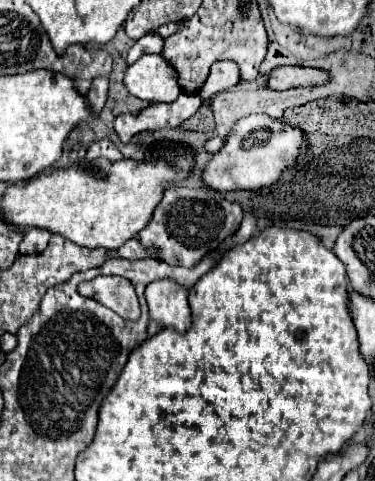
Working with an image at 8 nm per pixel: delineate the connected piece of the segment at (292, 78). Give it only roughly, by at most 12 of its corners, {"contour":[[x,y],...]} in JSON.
{"contour":[[275,67],[267,87],[281,91],[325,81],[311,67]]}

